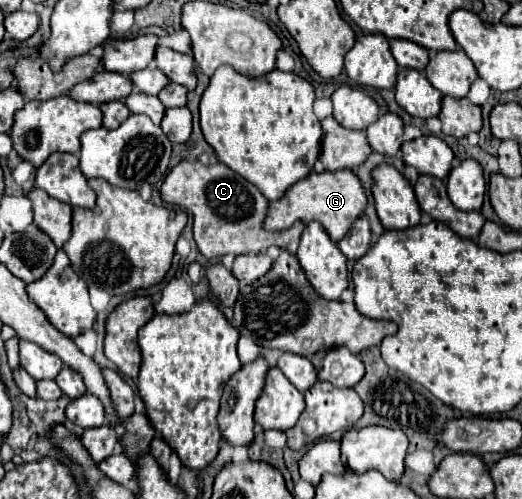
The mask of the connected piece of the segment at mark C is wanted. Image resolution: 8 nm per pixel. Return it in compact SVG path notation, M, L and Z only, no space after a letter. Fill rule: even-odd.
M182 160L168 172L160 194L164 202L176 204L194 216L194 240L206 258L218 258L226 254L256 254L270 246L286 248L290 254L296 254L304 224L298 220L286 232L266 232L262 222L266 218L268 200L258 188L254 188L222 162L204 166L198 160Z

